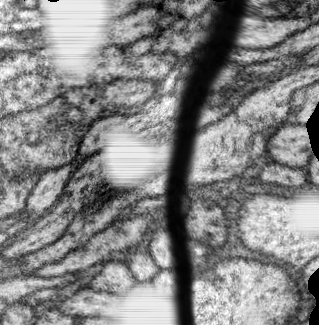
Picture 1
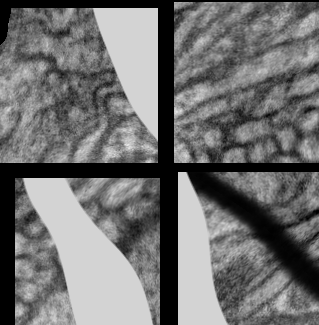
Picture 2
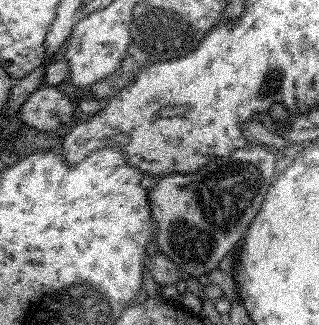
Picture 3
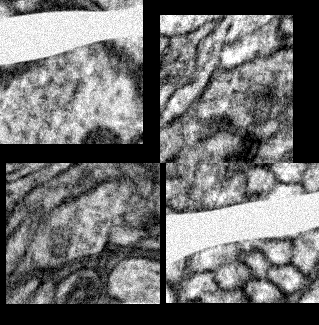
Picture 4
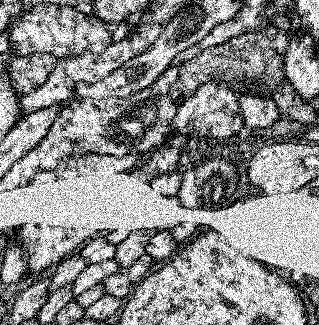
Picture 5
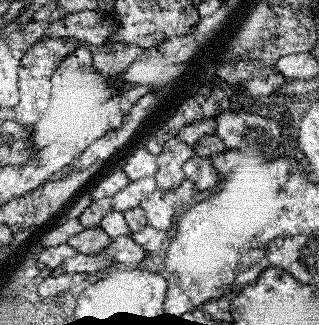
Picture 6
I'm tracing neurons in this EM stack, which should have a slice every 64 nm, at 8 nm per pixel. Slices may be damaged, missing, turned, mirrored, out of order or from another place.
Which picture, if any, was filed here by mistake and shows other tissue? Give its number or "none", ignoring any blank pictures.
3

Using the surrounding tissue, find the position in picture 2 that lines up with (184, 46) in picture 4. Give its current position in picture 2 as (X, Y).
(82, 91)

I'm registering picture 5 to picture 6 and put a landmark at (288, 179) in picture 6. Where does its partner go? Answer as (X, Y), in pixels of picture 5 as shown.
(235, 252)

